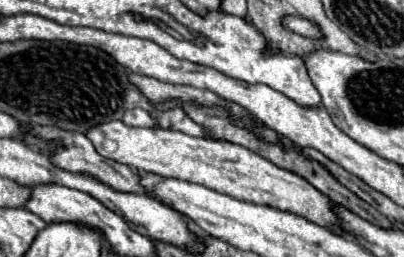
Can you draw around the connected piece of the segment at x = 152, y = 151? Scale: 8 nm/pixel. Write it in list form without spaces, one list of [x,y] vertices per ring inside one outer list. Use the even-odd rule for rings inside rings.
[[[122,121],[100,123],[96,127],[90,127],[84,135],[92,141],[94,149],[102,157],[124,163],[136,171],[146,171],[146,173],[156,173],[160,177],[200,183],[208,189],[230,195],[234,199],[242,199],[242,201],[256,203],[256,205],[268,205],[268,207],[276,207],[276,209],[282,209],[294,215],[302,215],[310,219],[312,223],[332,229],[334,233],[342,233],[338,231],[334,223],[334,213],[330,211],[332,203],[330,199],[326,199],[326,195],[314,189],[300,175],[270,163],[268,159],[260,157],[258,153],[246,147],[240,147],[228,141],[192,137],[192,135],[186,135],[180,131],[168,131],[168,129],[126,127]],[[104,141],[114,141],[116,149],[104,149]]]

